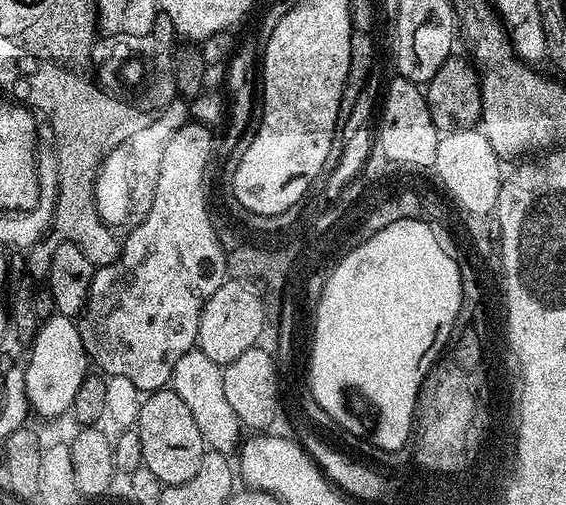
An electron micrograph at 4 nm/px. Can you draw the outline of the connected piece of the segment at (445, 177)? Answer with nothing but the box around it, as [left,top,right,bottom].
[433,129,505,216]

